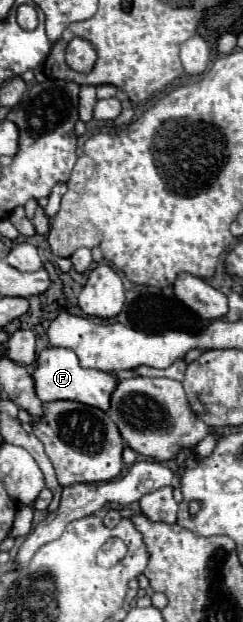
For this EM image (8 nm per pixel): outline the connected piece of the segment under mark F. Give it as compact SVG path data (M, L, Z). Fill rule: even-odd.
M61 347L43 349L37 357L37 367L35 367L31 377L35 381L35 391L37 391L37 397L41 401L71 399L71 401L79 401L83 405L99 407L103 411L109 409L109 397L117 385L115 375L105 373L105 371L97 371L97 369L81 367L77 355L71 349L61 349Z

